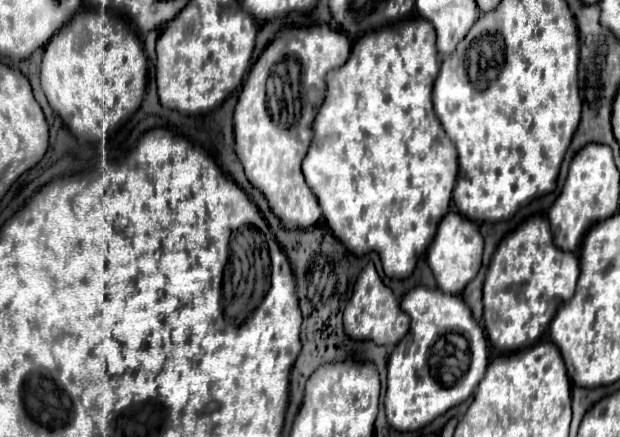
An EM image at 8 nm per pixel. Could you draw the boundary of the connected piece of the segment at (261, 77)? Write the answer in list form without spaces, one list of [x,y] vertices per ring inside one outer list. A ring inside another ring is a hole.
[[[328,26],[282,30],[260,54],[238,96],[238,106],[234,110],[234,154],[248,182],[260,188],[284,230],[308,230],[322,218],[320,204],[308,188],[300,164],[312,142],[312,122],[326,96],[326,74],[340,68],[348,56],[348,38]],[[276,76],[280,76],[280,86],[284,86],[284,90],[298,92],[298,102],[302,104],[300,120],[272,120],[268,110],[268,80]]]

